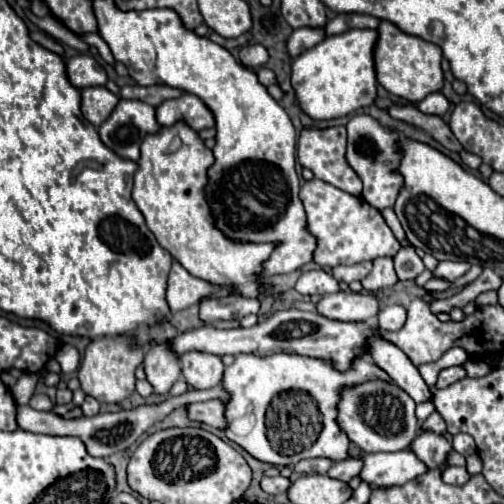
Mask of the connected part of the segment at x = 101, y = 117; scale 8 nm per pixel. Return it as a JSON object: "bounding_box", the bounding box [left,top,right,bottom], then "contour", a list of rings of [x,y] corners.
{"bounding_box":[82,86,118,128],"contour":[[[104,86],[82,88],[82,116],[96,128],[110,116],[116,102],[118,102],[118,96],[114,96]]]}

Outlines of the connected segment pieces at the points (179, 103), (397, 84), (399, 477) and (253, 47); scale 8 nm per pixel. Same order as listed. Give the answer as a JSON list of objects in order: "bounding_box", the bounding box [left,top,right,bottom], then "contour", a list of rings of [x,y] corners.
[{"bounding_box":[156,94,214,130],"contour":[[[184,94],[182,98],[158,106],[156,120],[160,122],[160,126],[172,126],[176,120],[186,120],[186,124],[194,130],[214,128],[212,110],[194,94]]]},{"bounding_box":[374,20,444,104],"contour":[[[384,20],[378,26],[378,42],[374,48],[374,62],[376,62],[376,78],[378,82],[390,92],[396,94],[412,104],[420,102],[432,92],[440,92],[444,84],[444,72],[440,68],[442,50],[440,46],[426,42],[418,36],[402,32],[392,22]]]},{"bounding_box":[360,450,428,488],"contour":[[[410,450],[404,452],[378,452],[364,456],[360,478],[368,484],[388,488],[406,484],[428,472],[428,466]]]},{"bounding_box":[240,44,268,68],"contour":[[[248,44],[240,50],[240,62],[246,68],[260,68],[268,62],[268,50],[262,44]]]}]

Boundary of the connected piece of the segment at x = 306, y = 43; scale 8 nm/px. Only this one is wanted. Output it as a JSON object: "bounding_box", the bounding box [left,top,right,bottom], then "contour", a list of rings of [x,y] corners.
{"bounding_box":[288,26,326,58],"contour":[[[318,26],[318,28],[296,28],[292,32],[292,36],[288,38],[288,54],[292,58],[296,58],[302,52],[306,52],[308,48],[316,46],[318,42],[322,42],[324,38],[326,38],[324,26]]]}

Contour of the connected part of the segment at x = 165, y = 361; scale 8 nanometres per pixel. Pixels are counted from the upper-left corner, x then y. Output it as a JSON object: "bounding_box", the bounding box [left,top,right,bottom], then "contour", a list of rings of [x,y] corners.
{"bounding_box":[144,340,182,396],"contour":[[[168,340],[152,344],[146,350],[144,356],[144,370],[146,370],[146,378],[148,382],[154,386],[156,394],[166,396],[170,386],[180,378],[182,370],[180,370],[180,362],[178,356],[174,354],[172,346]]]}

